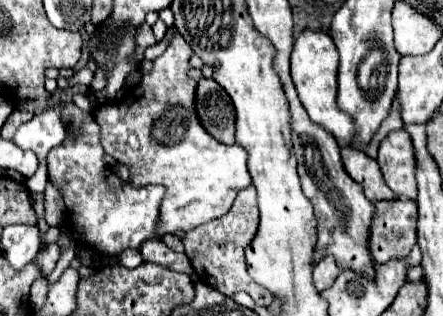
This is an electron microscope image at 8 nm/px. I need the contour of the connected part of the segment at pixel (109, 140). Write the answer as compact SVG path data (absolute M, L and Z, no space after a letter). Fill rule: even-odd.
M176 34L166 52L154 60L152 72L144 74L140 84L126 90L128 94L122 102L102 104L94 114L102 132L104 152L128 166L128 182L134 188L148 184L162 184L166 188L156 224L158 238L178 230L188 232L212 218L220 218L230 210L236 194L252 182L246 168L246 150L238 144L218 144L216 138L206 134L194 114L196 80L186 74L190 56L192 48Z

